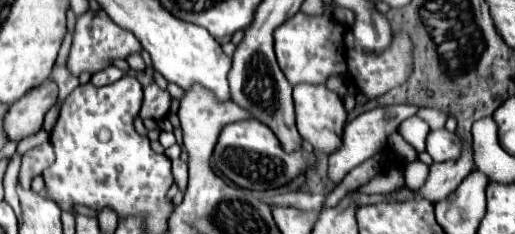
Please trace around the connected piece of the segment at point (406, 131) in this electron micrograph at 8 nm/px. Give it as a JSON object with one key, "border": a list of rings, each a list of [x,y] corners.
{"border":[[[412,116],[408,120],[404,120],[400,124],[400,134],[404,134],[404,138],[418,150],[424,152],[426,150],[426,136],[430,132],[430,126],[420,118],[420,116]]]}

